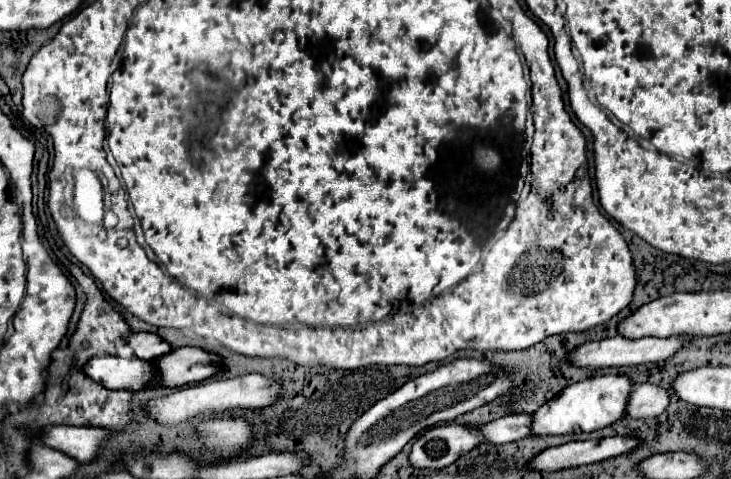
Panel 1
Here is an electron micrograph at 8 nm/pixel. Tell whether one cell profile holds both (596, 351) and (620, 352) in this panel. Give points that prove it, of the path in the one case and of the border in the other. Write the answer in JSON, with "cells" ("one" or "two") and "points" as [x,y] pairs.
{"cells":"one","points":[[608,354]]}

